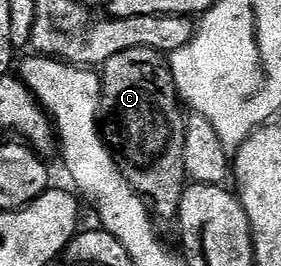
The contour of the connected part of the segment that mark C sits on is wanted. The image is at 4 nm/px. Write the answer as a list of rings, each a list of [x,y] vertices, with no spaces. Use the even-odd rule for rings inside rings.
[[[130,48],[104,62],[100,79],[99,121],[112,158],[134,192],[148,203],[149,210],[157,219],[175,219],[186,189],[186,114],[172,79],[171,65],[161,51]]]

